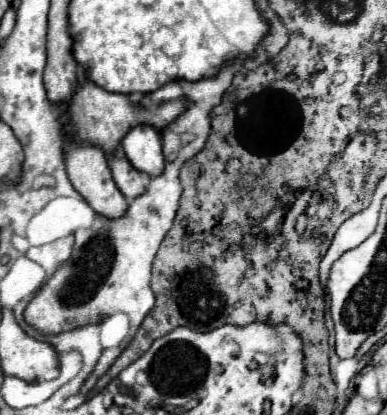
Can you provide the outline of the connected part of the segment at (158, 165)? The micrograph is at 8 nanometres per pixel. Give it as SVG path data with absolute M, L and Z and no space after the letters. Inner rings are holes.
M138 125L130 129L122 139L122 149L134 169L146 173L148 177L158 177L166 165L162 155L162 137L154 127Z

